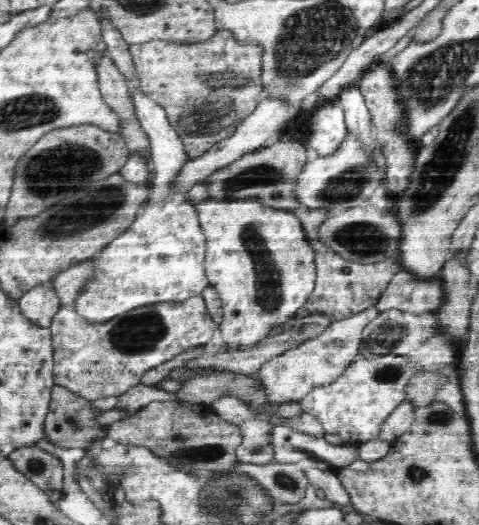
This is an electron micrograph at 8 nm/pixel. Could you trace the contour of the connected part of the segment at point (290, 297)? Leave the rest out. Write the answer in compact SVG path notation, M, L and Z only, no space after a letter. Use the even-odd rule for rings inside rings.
M207 198L197 204L196 210L203 235L205 235L206 240L204 264L205 272L208 281L217 289L217 292L219 293L219 296L222 300L224 315L221 324L218 324L218 328L220 328L221 336L227 345L227 353L241 351L244 349L253 349L254 347L258 346L257 344L259 344L263 338L271 338L271 336L273 336L273 328L275 328L275 326L279 326L279 324L285 324L287 320L297 317L298 310L303 307L308 300L310 294L315 288L315 280L317 278L317 269L315 268L313 259L315 256L315 251L311 249L309 241L307 241L307 238L305 238L303 226L301 226L301 222L297 220L297 216L295 216L295 214L291 214L291 212L285 212L285 210L273 210L273 208L265 206L265 204L259 204L257 199L228 200L223 202L220 200Z

